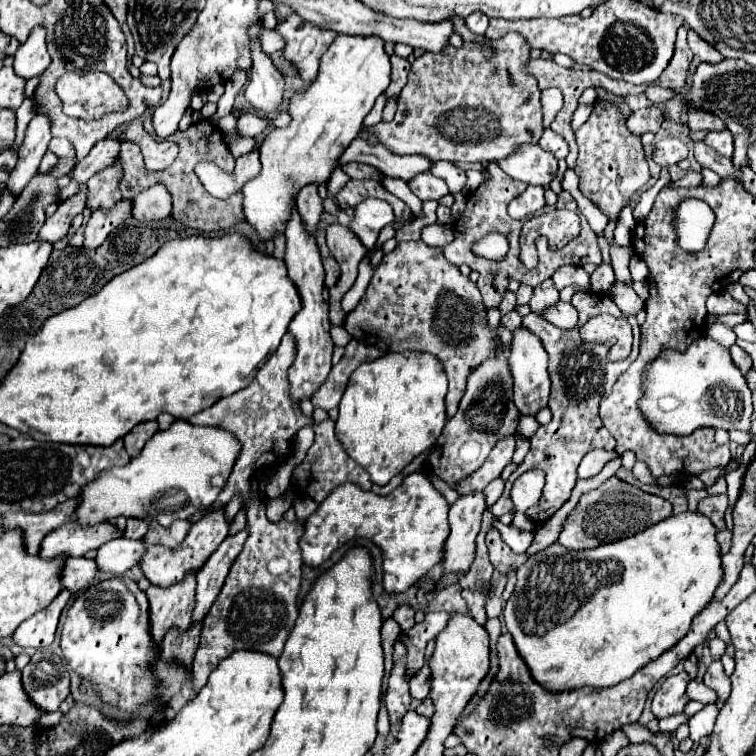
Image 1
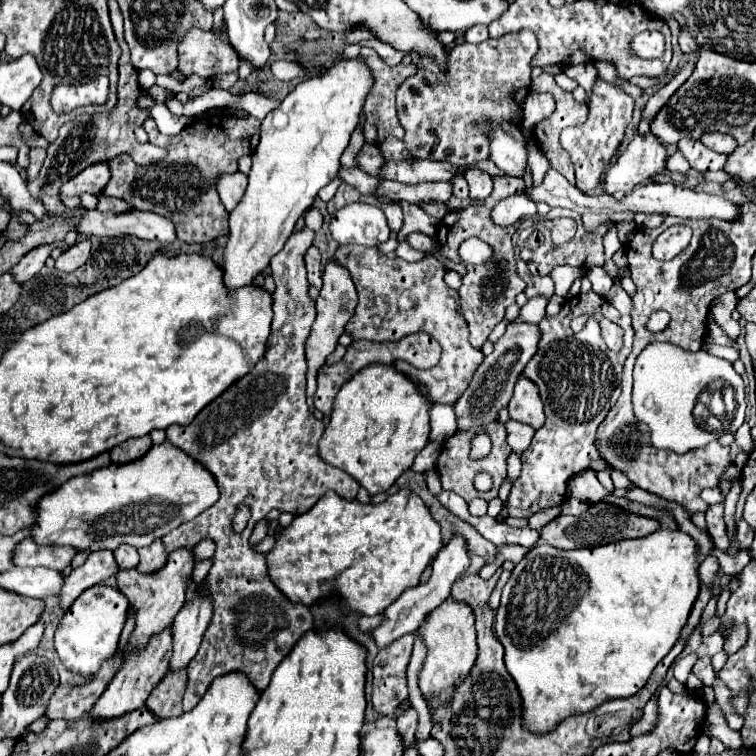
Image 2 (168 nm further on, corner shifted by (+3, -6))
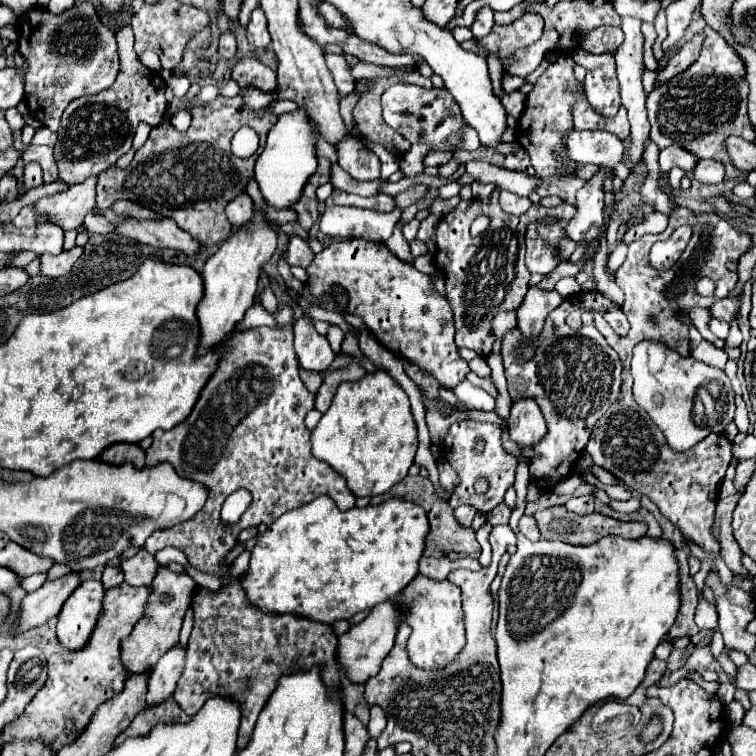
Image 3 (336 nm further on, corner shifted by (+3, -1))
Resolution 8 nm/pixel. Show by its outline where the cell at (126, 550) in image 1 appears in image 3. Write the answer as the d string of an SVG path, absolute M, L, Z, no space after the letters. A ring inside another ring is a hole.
M71 571L65 577L45 581L37 591L29 593L21 603L21 629L43 625L47 619L55 617L79 583L81 573Z

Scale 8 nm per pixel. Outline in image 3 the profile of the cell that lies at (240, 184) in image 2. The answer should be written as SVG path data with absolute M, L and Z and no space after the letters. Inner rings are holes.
M243 191L239 193L239 197L235 197L233 201L227 203L227 219L231 221L233 227L241 227L243 223L247 223L253 217L253 201L251 197Z

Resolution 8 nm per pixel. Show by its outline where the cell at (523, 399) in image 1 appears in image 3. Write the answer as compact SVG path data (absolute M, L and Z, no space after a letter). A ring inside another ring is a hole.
M533 399L513 401L509 415L509 435L515 443L533 447L545 435L545 419Z

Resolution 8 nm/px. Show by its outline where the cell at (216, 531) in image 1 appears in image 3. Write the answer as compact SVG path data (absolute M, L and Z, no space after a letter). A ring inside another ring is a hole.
M117 585L115 589L107 589L103 599L101 619L89 639L89 645L79 653L69 655L53 655L47 659L49 663L49 679L45 687L31 699L25 707L23 715L9 723L3 731L3 743L11 743L15 739L43 739L49 747L59 751L67 743L75 741L75 737L85 729L93 711L115 693L119 693L125 685L127 671L119 661L119 641L131 633L137 617L143 617L143 609L147 607L147 595L151 595L151 587L131 587Z

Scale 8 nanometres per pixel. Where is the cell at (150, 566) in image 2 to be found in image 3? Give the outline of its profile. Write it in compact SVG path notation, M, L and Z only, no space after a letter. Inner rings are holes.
M143 547L139 549L139 553L135 557L125 561L121 567L125 573L125 581L133 587L149 585L153 581L155 573L159 571L159 563L155 561L155 555L147 553L147 549L143 549Z

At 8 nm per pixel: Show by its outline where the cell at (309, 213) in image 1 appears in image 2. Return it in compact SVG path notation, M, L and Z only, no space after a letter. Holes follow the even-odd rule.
M305 228L301 232L295 232L283 250L273 256L271 260L271 276L275 280L275 292L273 292L273 326L271 336L267 340L267 350L263 358L237 382L233 382L223 394L219 394L213 402L209 402L191 424L187 426L169 426L165 430L167 440L183 450L187 456L191 456L195 462L199 462L203 468L207 468L217 486L219 486L219 500L203 514L199 514L195 520L171 530L161 538L167 552L175 552L179 548L191 548L201 538L211 538L215 542L215 554L211 556L211 570L205 576L207 590L213 600L213 618L209 628L205 630L201 648L197 656L187 666L187 690L183 696L183 710L189 712L197 706L197 702L203 698L207 688L211 686L211 680L217 676L229 674L229 672L243 672L249 682L255 686L257 692L263 692L271 680L273 670L279 666L279 662L293 650L297 640L305 636L305 632L313 630L313 614L303 604L291 604L279 590L275 590L273 582L267 578L267 560L265 554L257 554L253 546L249 544L251 530L259 520L267 516L269 510L289 512L299 515L307 512L325 492L333 490L345 500L355 500L359 484L343 470L335 470L331 464L323 462L317 456L317 444L323 436L325 424L317 420L307 406L307 364L305 364L305 340L311 330L311 324L315 320L315 300L309 298L307 288L307 276L303 270L303 254L307 252L307 246L311 246L315 232ZM237 504L249 504L251 518L247 522L247 528L241 534L235 534L231 530L231 520L237 510Z

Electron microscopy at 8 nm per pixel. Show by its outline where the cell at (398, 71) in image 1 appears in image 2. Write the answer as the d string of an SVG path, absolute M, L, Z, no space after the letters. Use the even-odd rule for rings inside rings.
M361 48L359 50L359 58L363 58L365 66L371 70L371 76L373 76L373 88L369 90L367 98L365 98L365 104L363 104L363 110L365 110L365 124L363 124L363 134L365 134L365 142L367 144L377 144L381 146L385 142L387 136L395 136L399 140L403 140L403 128L399 126L399 120L395 116L395 90L413 74L417 74L417 66L415 64L399 64L399 66L387 66L377 54L375 50L371 48Z

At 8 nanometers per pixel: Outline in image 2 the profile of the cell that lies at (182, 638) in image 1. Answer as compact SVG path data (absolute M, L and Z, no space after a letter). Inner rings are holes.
M179 670L179 674L169 672L147 698L145 702L147 710L153 712L159 720L181 716L183 714L181 698L183 698L185 686L187 686L187 670Z

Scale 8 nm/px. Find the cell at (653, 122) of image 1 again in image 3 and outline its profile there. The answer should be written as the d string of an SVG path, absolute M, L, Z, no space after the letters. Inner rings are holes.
M703 33L695 35L689 43L685 43L685 45L669 59L667 67L661 69L661 73L657 75L657 83L663 85L663 83L667 83L669 79L673 79L675 75L679 75L679 73L683 73L685 69L689 69L689 67L697 61L697 57L699 57L701 43L703 43Z

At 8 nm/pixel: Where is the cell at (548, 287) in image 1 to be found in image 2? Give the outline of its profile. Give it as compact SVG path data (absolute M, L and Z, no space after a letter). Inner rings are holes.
M519 258L519 274L527 282L527 290L525 290L527 298L533 298L533 296L551 298L553 296L553 280L551 280L551 276L533 276L527 270L527 264L521 258Z

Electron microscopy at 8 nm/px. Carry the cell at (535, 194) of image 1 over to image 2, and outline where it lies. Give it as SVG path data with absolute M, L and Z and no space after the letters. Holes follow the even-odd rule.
M523 194L517 196L509 196L505 200L499 202L499 206L495 206L491 210L491 220L497 226L511 226L523 218L531 218L537 214L537 206L535 202L531 202L529 198L523 198Z

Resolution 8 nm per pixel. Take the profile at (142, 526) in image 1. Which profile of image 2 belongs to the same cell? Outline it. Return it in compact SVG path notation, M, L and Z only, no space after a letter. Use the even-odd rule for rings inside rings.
M119 546L119 550L115 550L113 556L115 556L119 570L129 570L129 568L135 568L139 564L139 556L137 556L137 550L133 546Z

